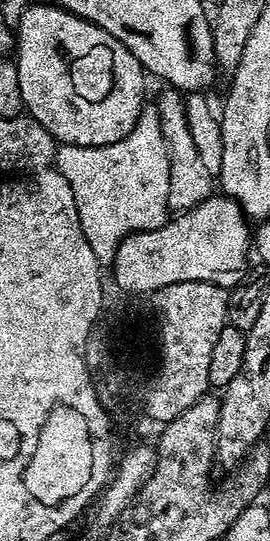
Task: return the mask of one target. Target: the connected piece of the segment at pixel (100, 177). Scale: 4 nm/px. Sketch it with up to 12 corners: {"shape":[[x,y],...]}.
{"shape":[[144,110],[121,142],[59,144],[100,265],[169,219],[169,158]]}

